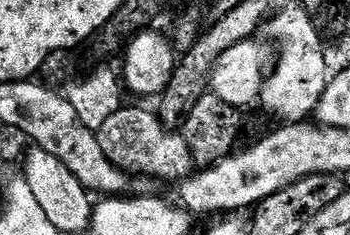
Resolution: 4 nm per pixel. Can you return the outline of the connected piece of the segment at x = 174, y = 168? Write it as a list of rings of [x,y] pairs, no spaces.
[[[122,107],[106,120],[97,133],[101,151],[124,173],[154,173],[157,177],[180,181],[194,172],[195,164],[187,138],[177,131],[169,131],[154,112],[147,109]]]

